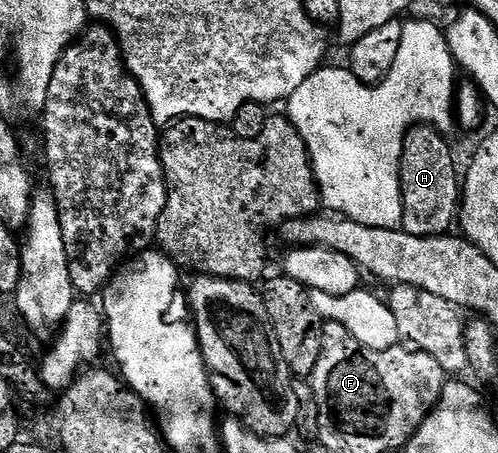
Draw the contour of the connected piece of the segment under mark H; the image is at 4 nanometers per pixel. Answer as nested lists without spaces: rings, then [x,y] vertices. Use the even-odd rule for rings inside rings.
[[[417,124],[404,135],[400,159],[400,193],[402,194],[403,231],[415,236],[446,236],[458,220],[462,199],[458,191],[458,172],[452,148],[444,141],[443,131],[427,124]]]

